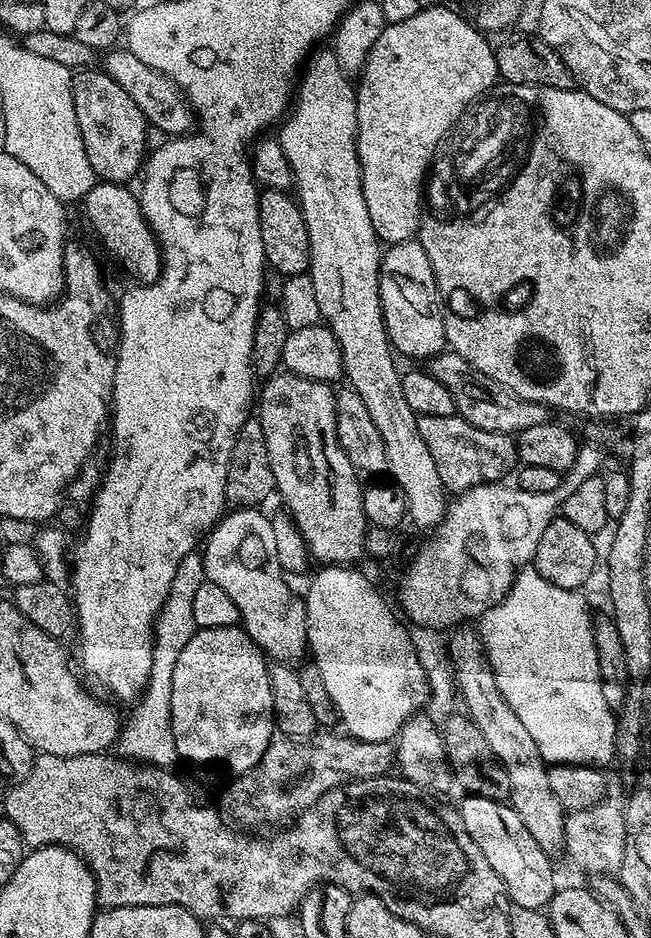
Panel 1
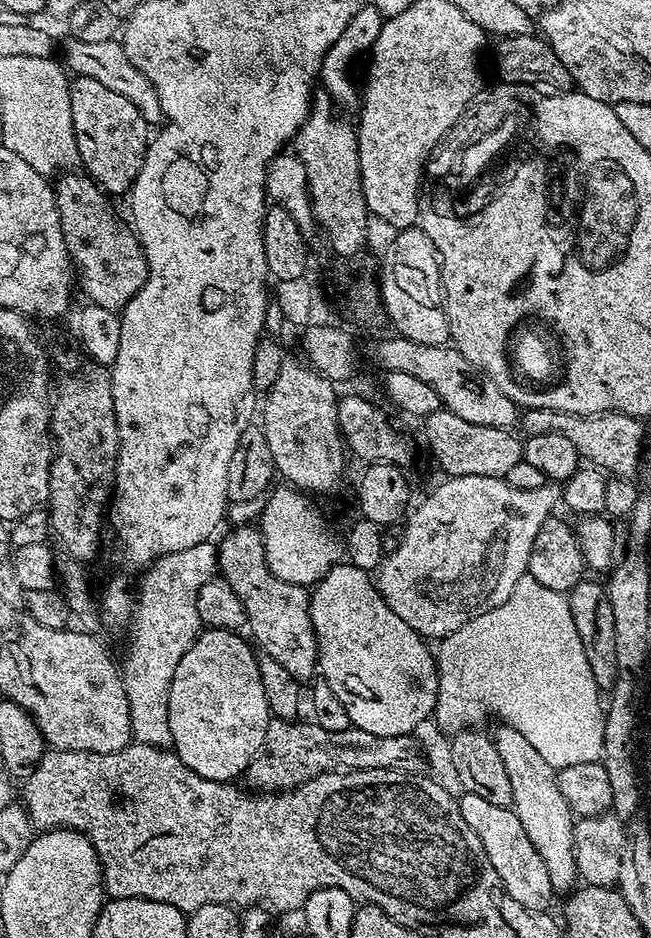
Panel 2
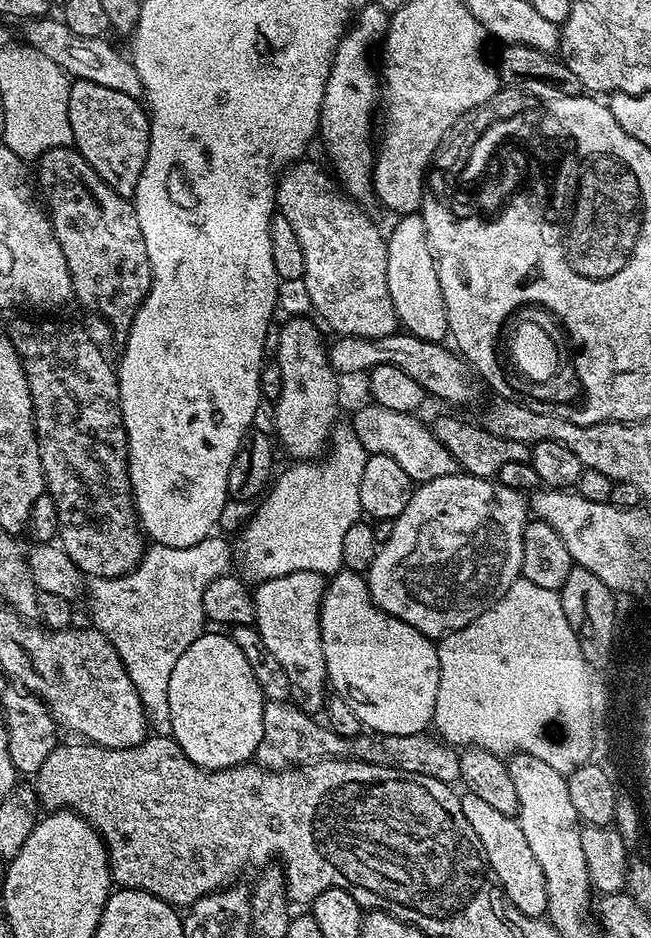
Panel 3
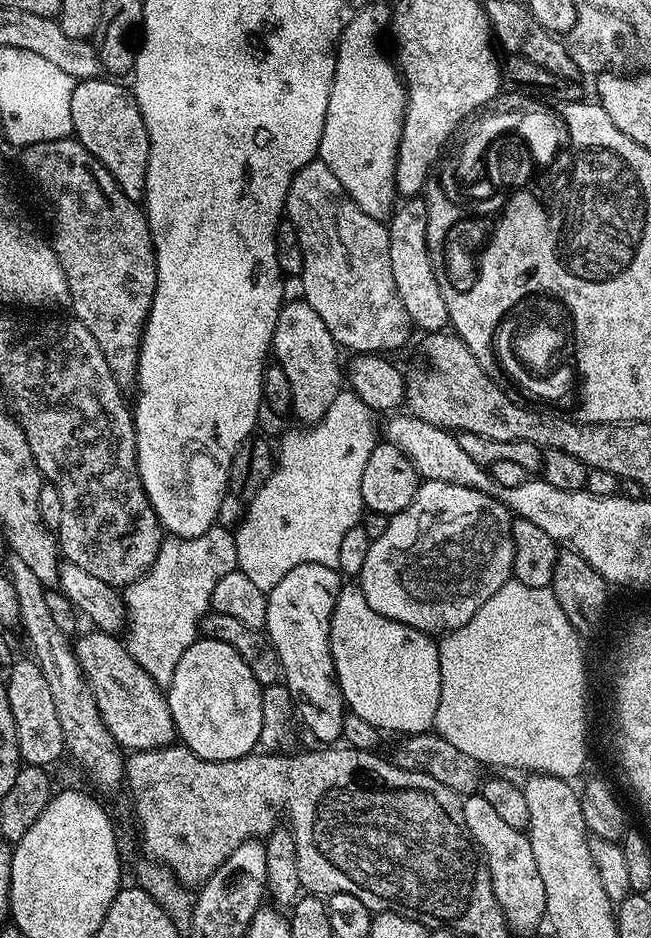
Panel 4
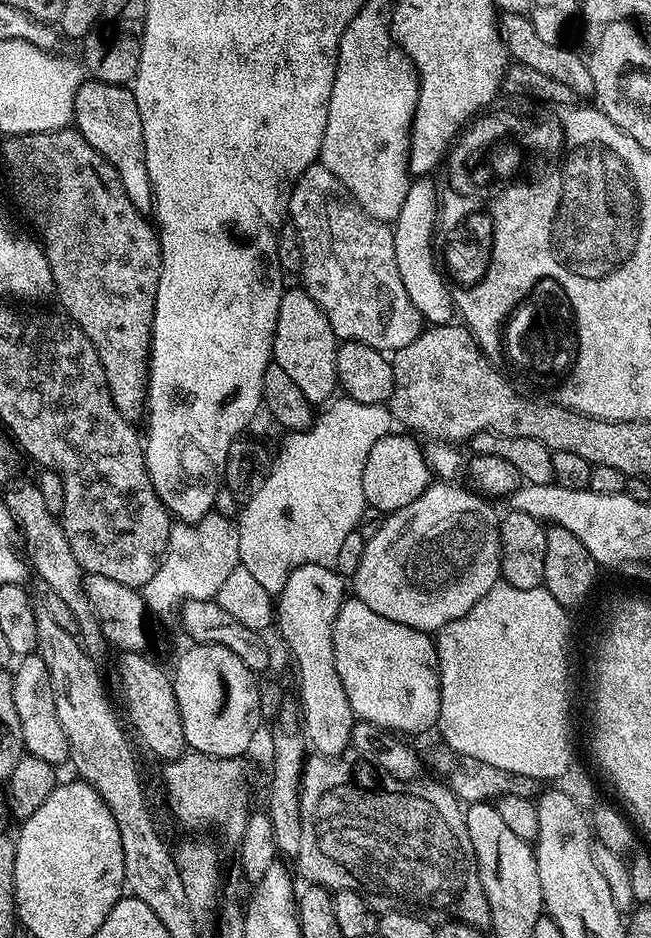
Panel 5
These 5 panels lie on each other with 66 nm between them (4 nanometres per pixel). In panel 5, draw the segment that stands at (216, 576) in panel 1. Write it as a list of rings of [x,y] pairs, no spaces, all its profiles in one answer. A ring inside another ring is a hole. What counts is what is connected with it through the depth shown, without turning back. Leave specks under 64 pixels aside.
[[[310,564],[298,566],[286,578],[286,584],[274,600],[274,624],[280,627],[280,636],[288,643],[288,652],[296,663],[296,684],[300,687],[299,711],[302,713],[302,728],[306,733],[306,740],[312,744],[321,756],[342,756],[349,751],[352,742],[352,726],[354,713],[350,702],[346,698],[346,690],[342,686],[342,678],[338,678],[338,670],[334,662],[334,642],[332,641],[332,627],[341,604],[346,599],[344,593],[345,577],[336,569],[326,566]]]

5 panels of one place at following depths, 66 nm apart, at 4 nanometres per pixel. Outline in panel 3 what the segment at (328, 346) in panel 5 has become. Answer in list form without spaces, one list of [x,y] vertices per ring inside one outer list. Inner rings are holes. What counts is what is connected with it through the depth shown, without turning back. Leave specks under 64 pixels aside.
[[[296,316],[285,322],[274,360],[275,367],[280,369],[280,396],[274,402],[274,436],[279,447],[284,447],[296,462],[315,461],[329,447],[329,437],[338,423],[336,411],[340,408],[338,373],[328,361],[328,344],[316,329],[317,321],[312,320]]]

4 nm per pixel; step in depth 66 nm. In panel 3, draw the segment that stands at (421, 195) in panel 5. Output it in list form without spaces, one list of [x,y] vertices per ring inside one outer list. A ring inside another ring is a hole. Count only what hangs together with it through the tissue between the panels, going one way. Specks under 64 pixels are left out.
[[[404,214],[387,233],[388,257],[386,258],[386,282],[390,286],[390,298],[394,302],[400,328],[423,340],[443,341],[449,335],[448,315],[442,298],[442,286],[438,282],[436,259],[432,257],[423,215]]]

